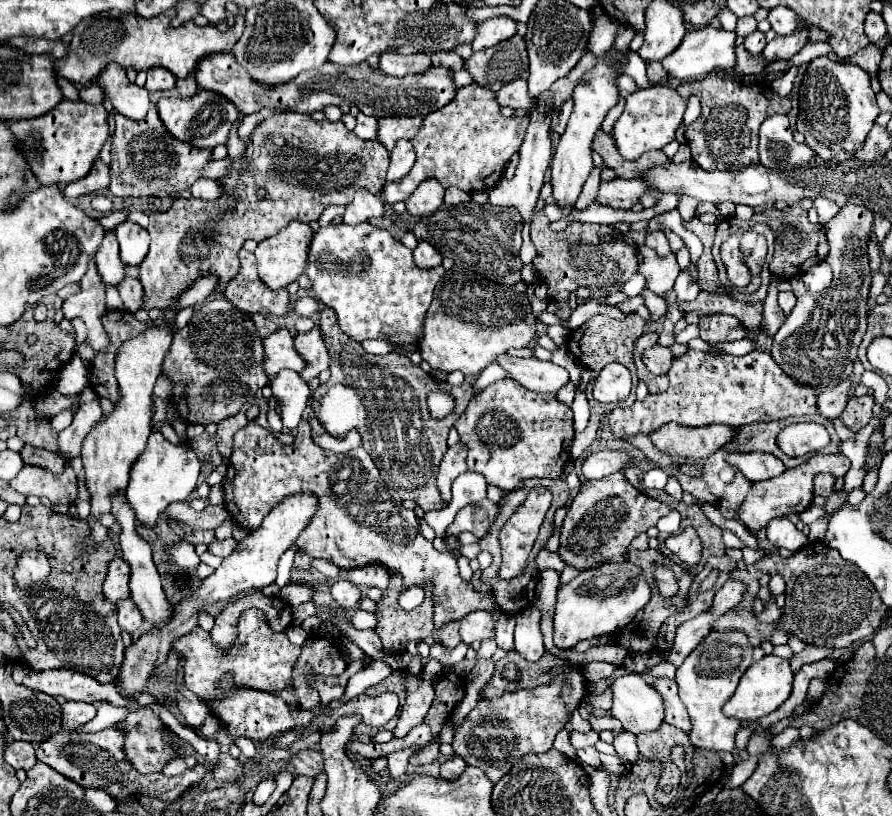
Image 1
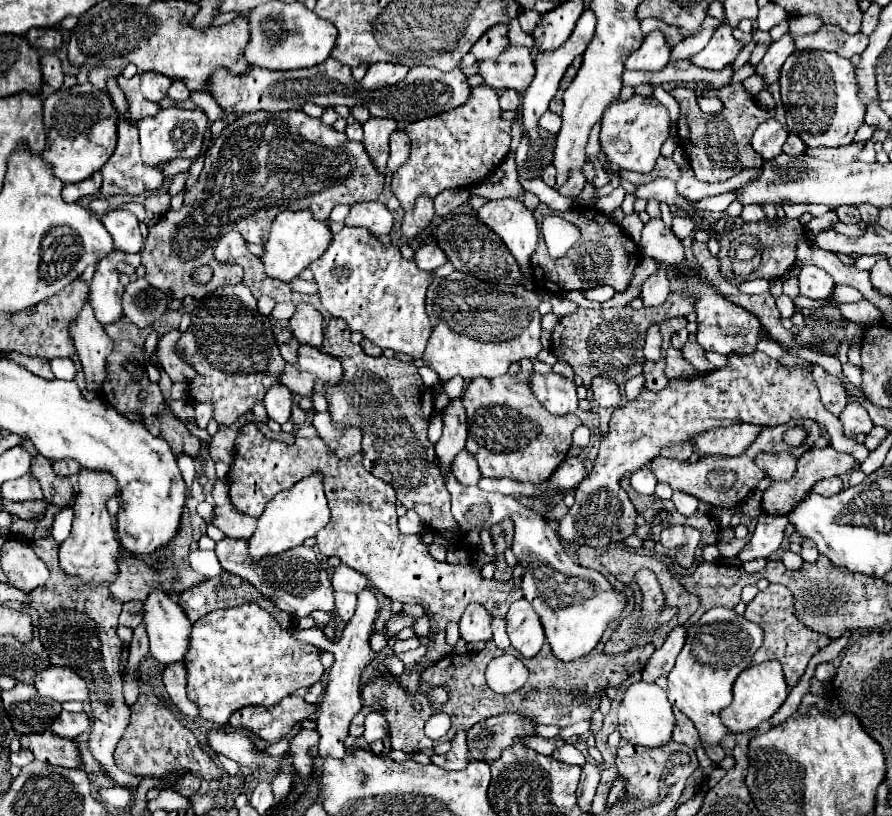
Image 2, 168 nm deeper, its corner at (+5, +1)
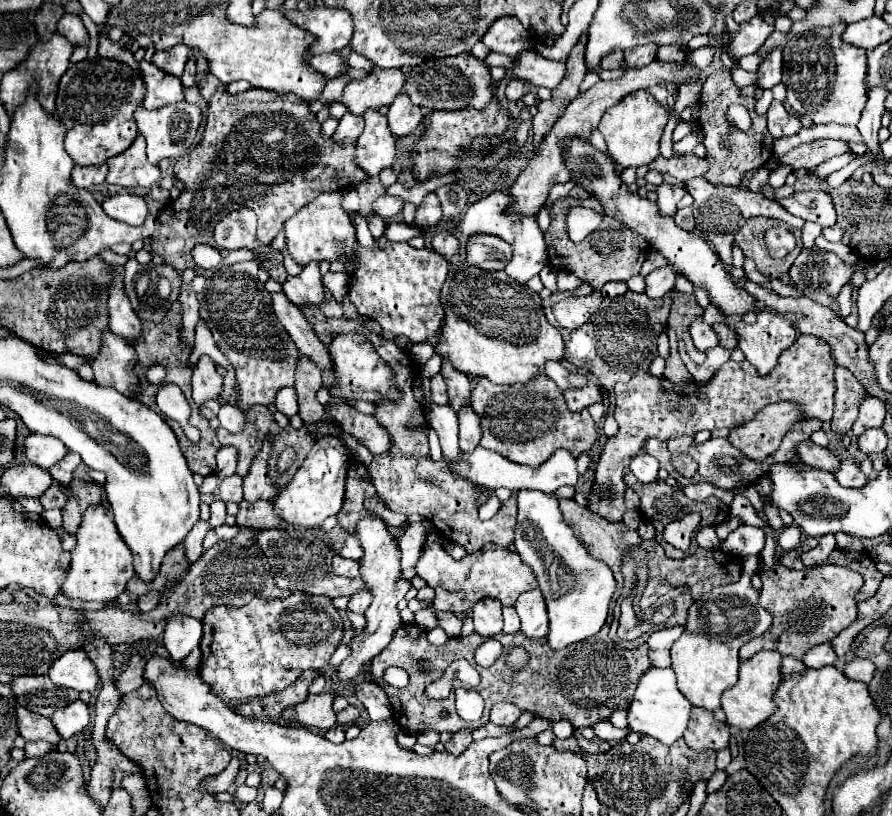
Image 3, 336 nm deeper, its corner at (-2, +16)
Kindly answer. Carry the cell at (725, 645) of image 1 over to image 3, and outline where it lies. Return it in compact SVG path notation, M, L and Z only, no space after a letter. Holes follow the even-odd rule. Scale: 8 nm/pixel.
M747 556L745 562L747 570L737 582L717 586L709 594L703 594L699 600L693 602L693 606L687 612L685 632L671 646L671 660L673 660L671 668L677 674L679 692L693 706L701 706L705 710L721 708L719 704L721 694L737 684L739 672L737 650L745 642L761 636L771 624L771 614L767 614L767 610L761 608L759 590L751 586L749 578L751 570L757 570L759 566L759 556Z

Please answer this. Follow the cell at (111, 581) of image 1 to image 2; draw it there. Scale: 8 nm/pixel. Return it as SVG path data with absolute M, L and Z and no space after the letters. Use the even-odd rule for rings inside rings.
M120 553L118 557L118 577L110 585L110 593L120 601L132 601L132 599L146 599L150 585L158 587L158 575L148 565L144 565L142 559L132 557L130 553Z

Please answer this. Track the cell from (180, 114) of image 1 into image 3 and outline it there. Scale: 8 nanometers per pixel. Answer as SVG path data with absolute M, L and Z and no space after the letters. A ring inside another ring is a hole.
M179 102L179 104L169 104L163 106L161 110L145 110L139 108L135 112L135 120L139 126L139 132L143 134L147 142L147 158L151 164L159 164L163 158L179 158L185 148L189 148L195 140L195 134L201 124L201 108L193 106L189 102Z

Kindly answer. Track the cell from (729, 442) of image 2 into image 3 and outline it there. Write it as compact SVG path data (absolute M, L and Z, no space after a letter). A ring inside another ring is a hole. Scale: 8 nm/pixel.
M777 402L763 408L755 420L733 428L727 440L747 458L765 460L779 448L791 426L801 420L805 420L805 414L795 402Z

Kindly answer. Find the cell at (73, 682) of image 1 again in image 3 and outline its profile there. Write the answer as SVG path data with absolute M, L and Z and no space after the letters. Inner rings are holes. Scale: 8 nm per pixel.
M85 650L65 652L49 668L49 678L57 686L65 686L77 692L95 692L99 686L99 674Z

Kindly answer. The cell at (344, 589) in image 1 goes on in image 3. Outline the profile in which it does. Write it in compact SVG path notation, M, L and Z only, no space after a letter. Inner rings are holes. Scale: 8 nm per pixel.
M357 592L357 594L351 598L351 602L349 602L349 610L355 612L355 614L365 614L365 610L367 610L369 604L371 604L371 600L373 600L373 596L371 596L369 592Z

